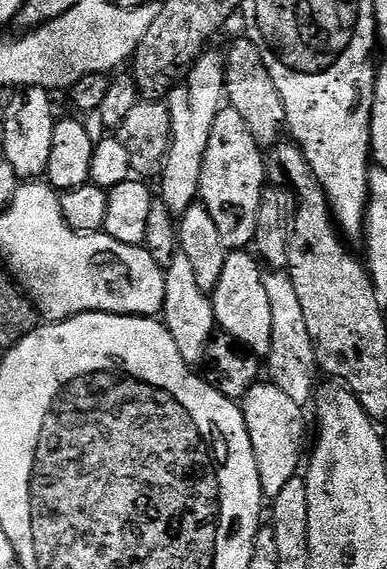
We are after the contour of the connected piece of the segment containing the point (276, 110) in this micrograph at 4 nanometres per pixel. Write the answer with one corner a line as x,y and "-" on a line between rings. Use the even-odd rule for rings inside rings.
248,37
240,38
230,45
225,55
227,103
237,110
239,117
243,117
243,121
247,121
247,129
251,129
251,137
255,137
259,146
268,149
287,131
283,97
279,97
279,89
275,89
275,81
271,81
271,73
267,65
263,65
263,57
259,49

